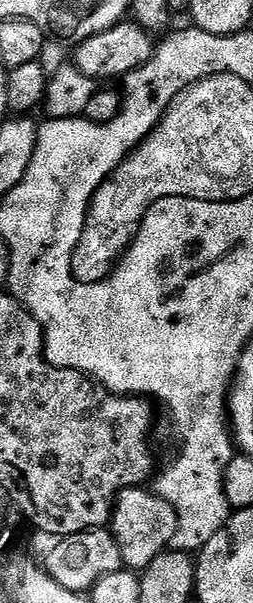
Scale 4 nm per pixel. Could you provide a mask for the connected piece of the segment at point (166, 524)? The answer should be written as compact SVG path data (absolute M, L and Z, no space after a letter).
M127 489L118 496L112 512L113 542L119 545L121 562L130 569L145 569L163 551L173 544L178 528L178 515L153 490Z

